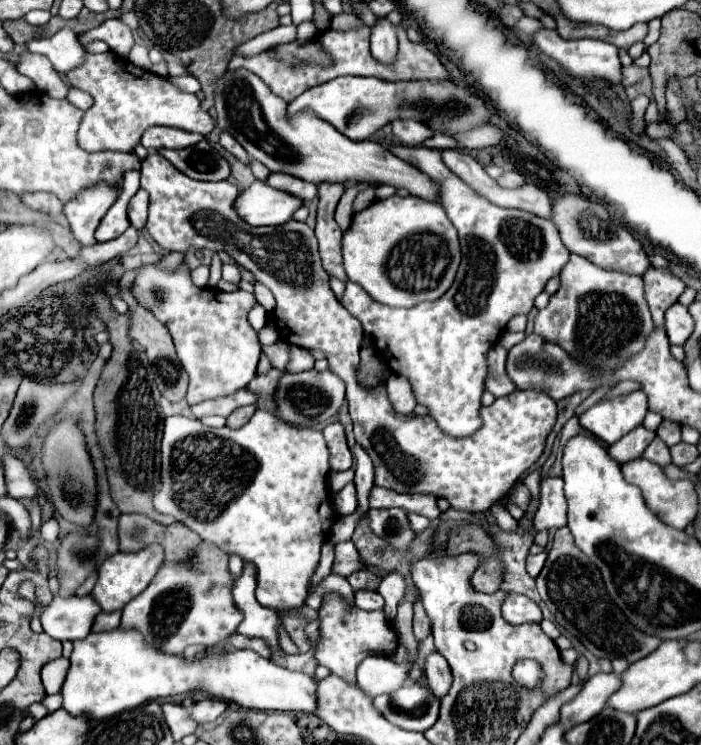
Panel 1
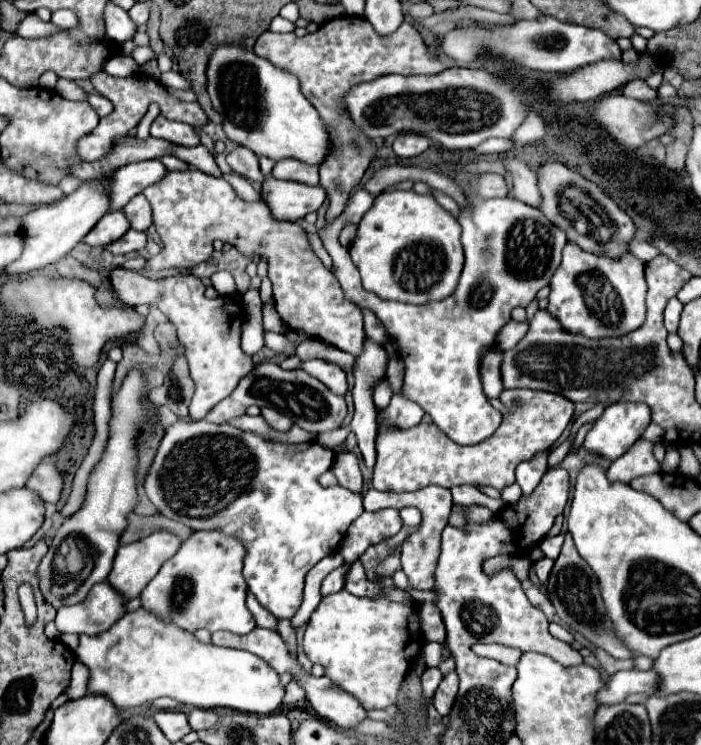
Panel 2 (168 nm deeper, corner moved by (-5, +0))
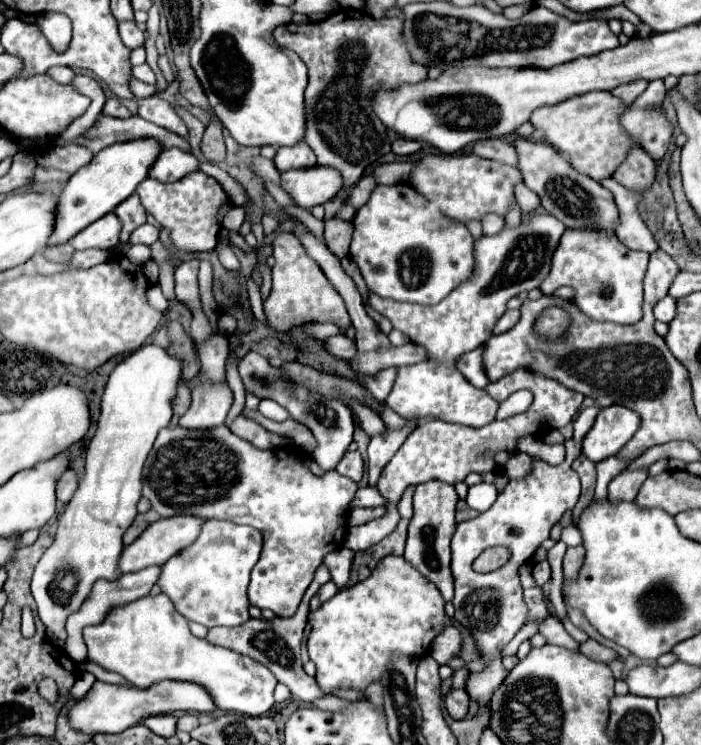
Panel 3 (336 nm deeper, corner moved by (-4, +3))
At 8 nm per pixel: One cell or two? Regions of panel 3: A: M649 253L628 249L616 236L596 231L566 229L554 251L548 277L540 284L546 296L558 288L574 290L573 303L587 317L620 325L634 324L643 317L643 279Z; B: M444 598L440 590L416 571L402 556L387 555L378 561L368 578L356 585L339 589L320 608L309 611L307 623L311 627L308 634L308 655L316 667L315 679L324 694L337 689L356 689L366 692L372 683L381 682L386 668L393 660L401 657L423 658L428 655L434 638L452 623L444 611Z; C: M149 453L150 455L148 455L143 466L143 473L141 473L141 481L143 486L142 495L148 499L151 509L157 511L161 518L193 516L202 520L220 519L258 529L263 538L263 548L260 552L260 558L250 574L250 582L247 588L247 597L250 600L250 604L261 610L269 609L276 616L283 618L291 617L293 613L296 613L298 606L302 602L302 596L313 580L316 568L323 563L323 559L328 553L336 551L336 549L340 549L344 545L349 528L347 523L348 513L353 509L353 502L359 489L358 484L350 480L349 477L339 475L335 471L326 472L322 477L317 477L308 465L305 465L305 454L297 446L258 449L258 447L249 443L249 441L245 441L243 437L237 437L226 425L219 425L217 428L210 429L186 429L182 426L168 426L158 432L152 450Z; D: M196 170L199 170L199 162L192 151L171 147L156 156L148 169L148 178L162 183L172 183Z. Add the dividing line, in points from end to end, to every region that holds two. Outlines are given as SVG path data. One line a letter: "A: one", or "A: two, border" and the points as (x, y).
A: one
B: one
C: one
D: one

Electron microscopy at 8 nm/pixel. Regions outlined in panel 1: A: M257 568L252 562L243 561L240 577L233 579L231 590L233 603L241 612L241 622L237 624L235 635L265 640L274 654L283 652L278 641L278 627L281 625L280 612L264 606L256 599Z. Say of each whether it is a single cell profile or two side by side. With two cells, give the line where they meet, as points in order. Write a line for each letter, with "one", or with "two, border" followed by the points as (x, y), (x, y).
A: one

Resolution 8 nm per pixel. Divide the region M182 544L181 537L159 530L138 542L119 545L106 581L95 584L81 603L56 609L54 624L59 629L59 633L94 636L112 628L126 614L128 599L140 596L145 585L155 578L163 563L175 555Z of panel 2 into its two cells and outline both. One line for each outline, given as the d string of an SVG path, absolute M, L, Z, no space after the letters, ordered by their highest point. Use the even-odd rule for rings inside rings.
M159 530L158 532L153 532L153 535L142 538L138 542L119 545L112 569L106 581L110 582L115 589L120 589L120 592L124 593L124 596L128 597L128 599L136 598L145 589L145 585L149 584L155 578L163 563L179 551L182 544L181 537L171 532Z
M108 581L98 582L91 588L89 595L81 603L72 604L68 607L56 609L54 624L59 629L59 633L75 633L77 635L97 635L112 628L119 619L126 614L128 597L115 589Z

